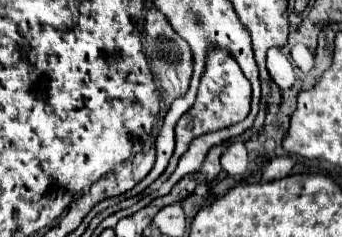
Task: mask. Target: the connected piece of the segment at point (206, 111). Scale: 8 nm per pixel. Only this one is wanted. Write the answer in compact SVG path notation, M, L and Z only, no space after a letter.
M211 47L209 53L207 53L207 59L205 59L205 71L201 75L197 99L195 99L193 107L177 121L177 127L175 127L175 137L177 137L175 153L173 153L165 173L145 193L149 195L149 193L153 193L155 189L161 187L161 183L175 171L179 157L187 151L189 143L195 137L199 137L203 133L209 133L209 131L219 131L219 129L225 129L225 127L231 127L231 125L243 121L249 115L249 103L251 103L251 83L247 81L247 77L239 69L239 65L229 57L229 53L225 49Z

